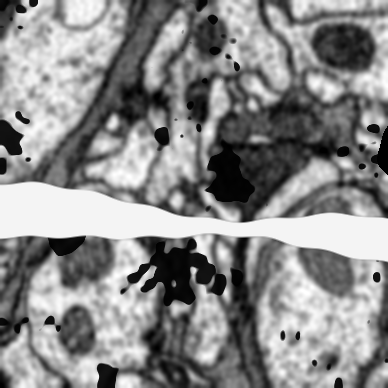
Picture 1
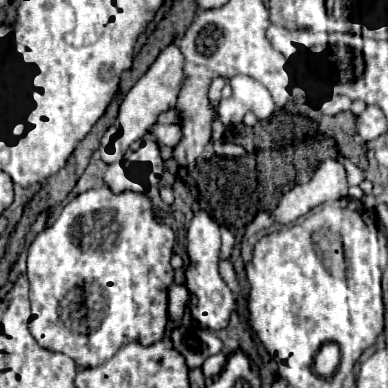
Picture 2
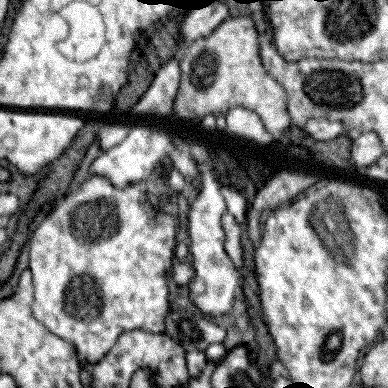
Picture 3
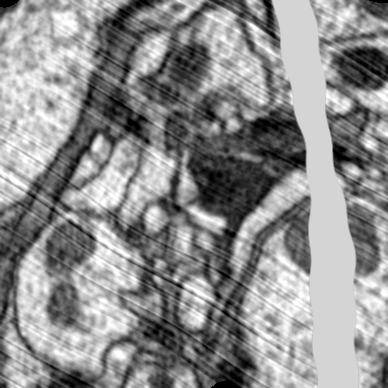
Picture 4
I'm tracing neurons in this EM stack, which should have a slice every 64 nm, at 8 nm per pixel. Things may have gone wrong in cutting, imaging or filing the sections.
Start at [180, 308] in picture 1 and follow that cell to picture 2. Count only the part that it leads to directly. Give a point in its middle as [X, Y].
[178, 295]

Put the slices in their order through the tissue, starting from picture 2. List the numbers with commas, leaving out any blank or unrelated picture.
2, 3, 1, 4

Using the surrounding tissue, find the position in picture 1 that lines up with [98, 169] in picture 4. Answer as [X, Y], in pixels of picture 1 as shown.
[114, 149]

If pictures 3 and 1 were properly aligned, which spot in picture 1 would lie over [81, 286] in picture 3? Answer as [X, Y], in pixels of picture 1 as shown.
[77, 322]

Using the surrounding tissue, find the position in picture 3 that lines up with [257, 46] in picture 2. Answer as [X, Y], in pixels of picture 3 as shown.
[252, 71]

